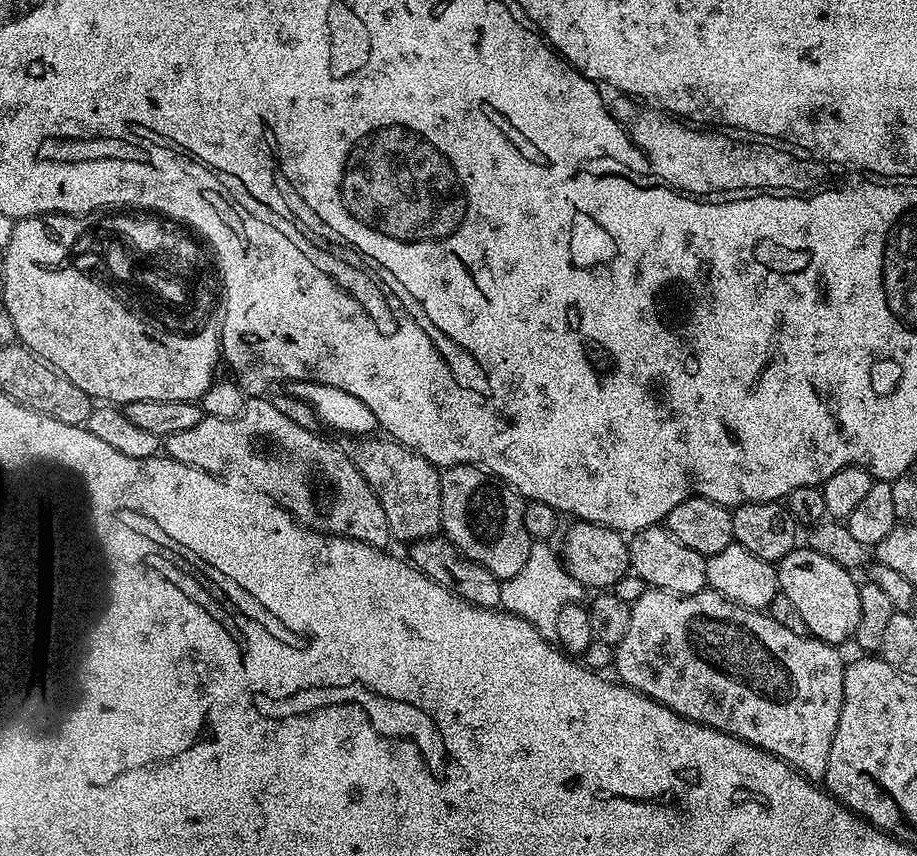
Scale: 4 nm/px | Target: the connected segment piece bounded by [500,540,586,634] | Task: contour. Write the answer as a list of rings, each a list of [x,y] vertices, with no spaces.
[[[533,540],[530,554],[526,558],[522,570],[518,570],[518,574],[514,574],[514,578],[500,582],[502,590],[500,608],[530,622],[541,634],[551,633],[555,629],[558,610],[562,610],[562,606],[583,601],[585,599],[583,596],[586,596],[586,589],[570,575],[558,555],[557,549],[555,552],[551,548],[552,546],[546,540]]]

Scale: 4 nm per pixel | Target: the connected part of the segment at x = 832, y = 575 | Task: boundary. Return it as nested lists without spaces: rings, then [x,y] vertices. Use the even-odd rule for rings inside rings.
[[[807,546],[793,548],[790,554],[783,556],[776,564],[776,583],[779,591],[784,592],[794,610],[802,614],[802,622],[806,622],[808,632],[817,640],[824,640],[833,646],[843,645],[843,640],[851,641],[856,634],[861,610],[858,603],[860,584],[852,576],[855,575],[849,569],[838,566],[838,562],[830,562],[830,558],[818,554]]]

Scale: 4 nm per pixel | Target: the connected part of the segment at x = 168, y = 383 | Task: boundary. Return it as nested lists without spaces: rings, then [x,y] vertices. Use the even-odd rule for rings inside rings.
[[[53,212],[47,216],[27,216],[25,220],[18,220],[14,223],[14,239],[3,249],[2,262],[6,266],[6,286],[2,289],[2,298],[6,302],[6,310],[10,310],[10,318],[14,318],[14,330],[19,343],[31,350],[34,355],[52,365],[57,372],[61,372],[78,390],[82,390],[93,401],[107,402],[112,406],[123,406],[130,402],[142,402],[143,400],[169,400],[170,402],[182,402],[183,400],[199,401],[204,397],[207,390],[217,379],[216,367],[221,367],[222,353],[220,351],[220,336],[200,336],[200,340],[160,340],[160,336],[152,336],[152,332],[144,332],[120,304],[112,304],[100,288],[92,288],[84,276],[76,276],[76,272],[64,272],[60,268],[60,256],[68,252],[68,244],[72,244],[72,236],[80,232],[80,224],[76,224],[76,216],[63,216],[60,212]]]

